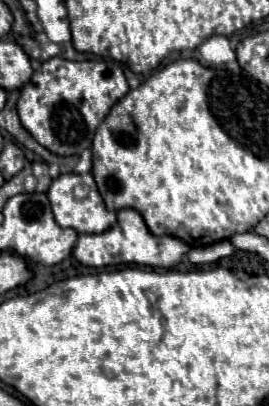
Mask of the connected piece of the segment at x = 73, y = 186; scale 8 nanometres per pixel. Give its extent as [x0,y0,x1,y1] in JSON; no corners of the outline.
[47,173,117,235]

